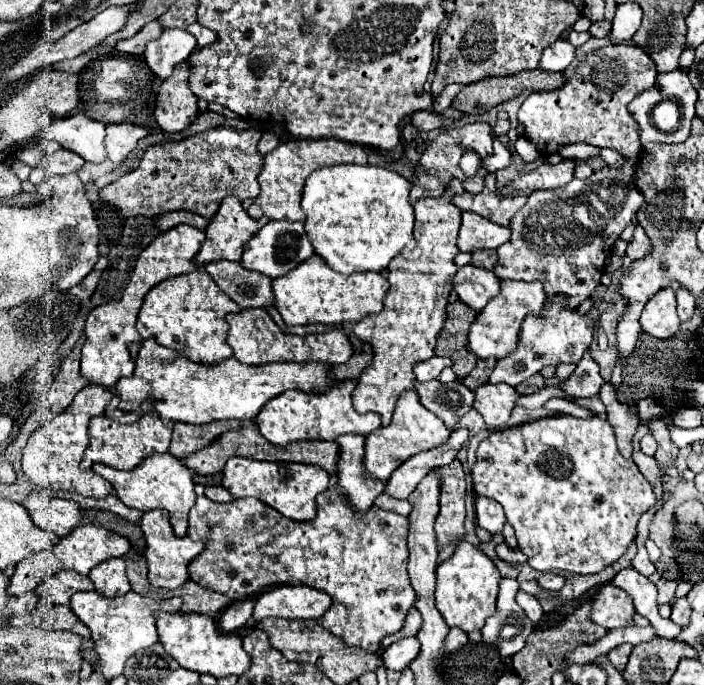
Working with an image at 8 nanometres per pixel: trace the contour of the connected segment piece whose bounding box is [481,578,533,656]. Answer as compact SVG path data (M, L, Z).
M501 578L497 610L483 626L483 640L495 644L501 656L513 656L523 646L527 636L533 632L531 620L525 616L521 606L515 602L519 582L513 578Z

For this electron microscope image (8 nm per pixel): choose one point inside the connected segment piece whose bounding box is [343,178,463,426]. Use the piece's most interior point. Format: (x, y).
(405, 331)

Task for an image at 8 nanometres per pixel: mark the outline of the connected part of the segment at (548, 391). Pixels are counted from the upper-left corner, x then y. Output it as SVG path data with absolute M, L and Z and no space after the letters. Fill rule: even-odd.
M543 388L543 390L537 392L537 394L519 396L516 400L516 405L525 406L525 408L541 408L541 406L543 406L549 398L553 398L553 396L561 396L561 398L565 398L567 394L561 392L561 390L557 390L557 388Z

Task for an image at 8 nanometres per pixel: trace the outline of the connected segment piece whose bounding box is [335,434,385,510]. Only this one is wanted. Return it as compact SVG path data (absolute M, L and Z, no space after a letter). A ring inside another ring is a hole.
M343 434L337 438L337 444L341 446L341 454L335 486L343 488L347 502L355 510L369 510L373 500L383 492L385 482L365 474L365 466L361 466L361 458L365 458L365 438L361 438L361 434Z

